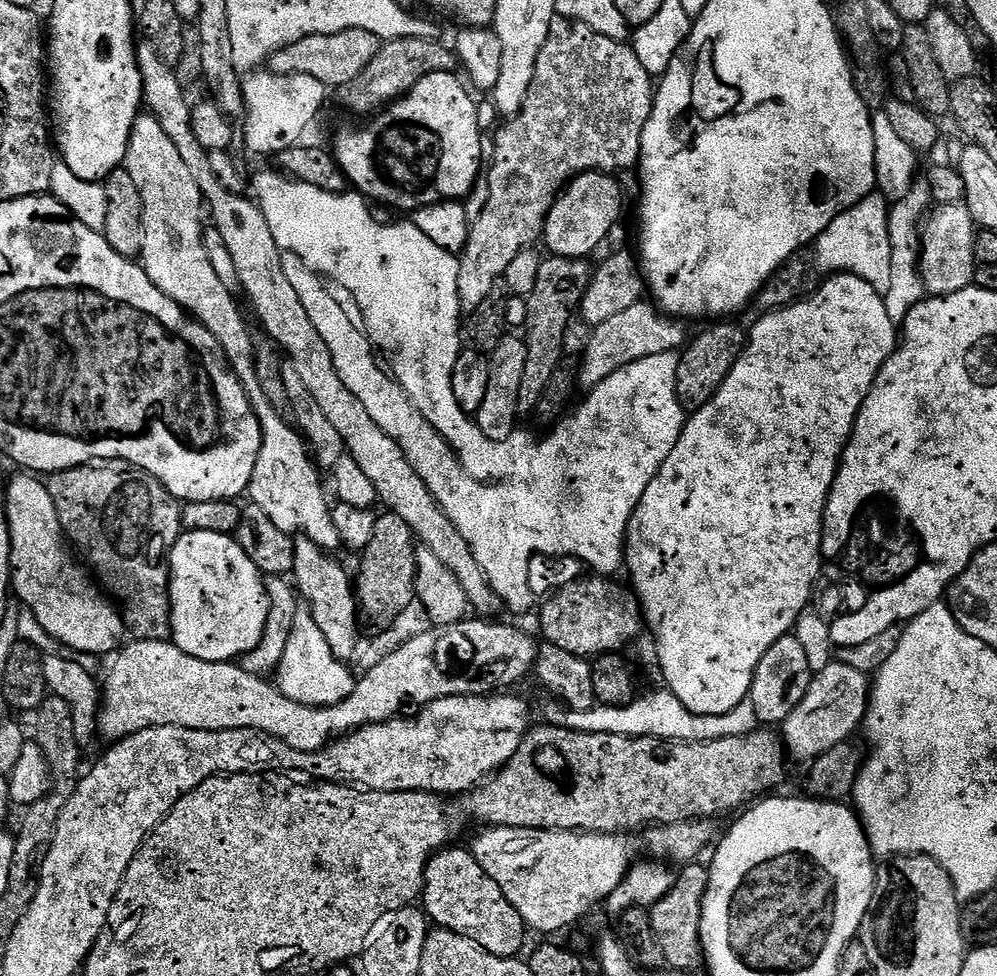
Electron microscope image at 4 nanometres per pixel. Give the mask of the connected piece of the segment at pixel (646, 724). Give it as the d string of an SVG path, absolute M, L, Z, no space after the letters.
M667 690L652 692L649 696L643 696L644 695L641 695L639 698L635 699L632 704L628 705L604 705L597 703L595 707L588 710L574 710L564 706L548 708L544 712L543 719L549 724L557 724L559 728L569 728L575 732L622 734L623 736L660 736L664 740L717 740L718 738L730 738L731 736L750 734L751 732L757 731L758 728L756 712L747 703L734 706L734 710L730 710L726 714L699 716L690 710L686 710L686 706L682 706L682 702L678 702L678 698L675 694Z

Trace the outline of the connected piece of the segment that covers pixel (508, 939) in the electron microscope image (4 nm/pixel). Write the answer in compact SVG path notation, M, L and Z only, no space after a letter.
M449 846L439 852L433 852L424 871L424 890L422 908L429 921L437 928L445 928L462 938L470 938L482 950L495 956L516 958L521 955L526 925L524 919L506 902L506 894L478 866L467 847Z

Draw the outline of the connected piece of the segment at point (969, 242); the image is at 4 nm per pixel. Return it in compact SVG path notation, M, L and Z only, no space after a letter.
M942 204L931 209L930 215L925 219L920 233L920 277L924 283L925 293L929 297L949 296L958 294L958 290L973 287L976 278L976 255L974 242L976 241L977 226L972 220L970 210L963 204Z

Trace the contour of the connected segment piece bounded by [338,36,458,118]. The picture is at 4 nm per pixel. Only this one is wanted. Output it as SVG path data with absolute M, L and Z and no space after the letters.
M409 36L381 43L378 54L374 54L374 62L370 62L370 66L366 66L366 70L362 70L358 78L354 78L354 82L339 89L341 106L356 116L368 118L379 113L393 100L399 100L407 94L422 78L426 78L426 74L456 72L458 61L455 51L446 45L447 43L439 40L423 40Z

